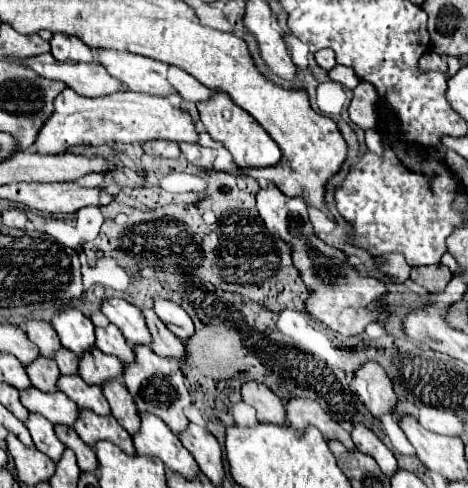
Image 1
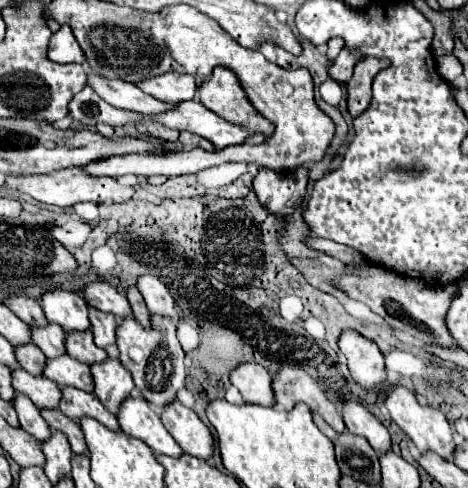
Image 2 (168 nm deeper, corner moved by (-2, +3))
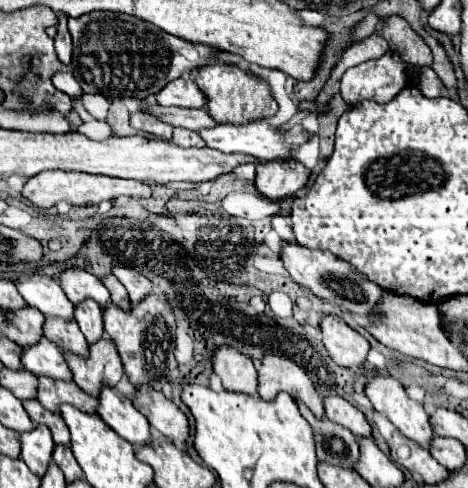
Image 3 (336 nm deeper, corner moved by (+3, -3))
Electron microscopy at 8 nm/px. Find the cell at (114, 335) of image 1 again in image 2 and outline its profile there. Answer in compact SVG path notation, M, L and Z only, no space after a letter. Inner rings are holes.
M91 308L89 310L89 320L91 320L91 330L93 330L93 336L95 336L95 344L99 348L107 348L109 344L117 342L117 320L115 320L115 316Z

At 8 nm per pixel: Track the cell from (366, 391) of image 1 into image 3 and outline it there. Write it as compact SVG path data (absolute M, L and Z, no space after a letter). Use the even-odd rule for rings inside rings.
M324 316L320 320L320 330L322 330L322 344L336 364L352 368L362 366L366 362L366 354L370 350L368 340L356 330L352 330L342 318Z

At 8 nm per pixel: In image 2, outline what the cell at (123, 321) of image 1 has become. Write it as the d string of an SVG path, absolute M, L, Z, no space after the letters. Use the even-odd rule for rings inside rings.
M91 282L83 290L83 298L101 312L111 312L117 318L129 318L133 316L131 304L125 294L119 294L111 284L107 282Z

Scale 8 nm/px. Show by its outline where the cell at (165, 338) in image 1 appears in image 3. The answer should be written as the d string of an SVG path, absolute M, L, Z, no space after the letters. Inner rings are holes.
M106 274L104 278L102 278L102 284L108 288L108 292L110 292L110 298L112 298L112 302L116 304L116 306L120 306L122 310L130 310L130 300L128 300L128 294L126 294L126 290L124 290L124 286L112 276L112 274Z

